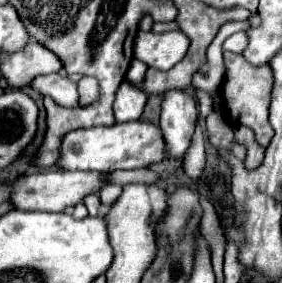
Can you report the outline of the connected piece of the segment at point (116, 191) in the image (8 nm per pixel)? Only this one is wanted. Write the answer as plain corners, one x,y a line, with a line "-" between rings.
111,183
111,185
107,185
107,189
103,189
103,193
99,193
99,199
101,199
101,203
103,203
105,207
111,207
111,205
119,199
121,191
123,191
121,185

